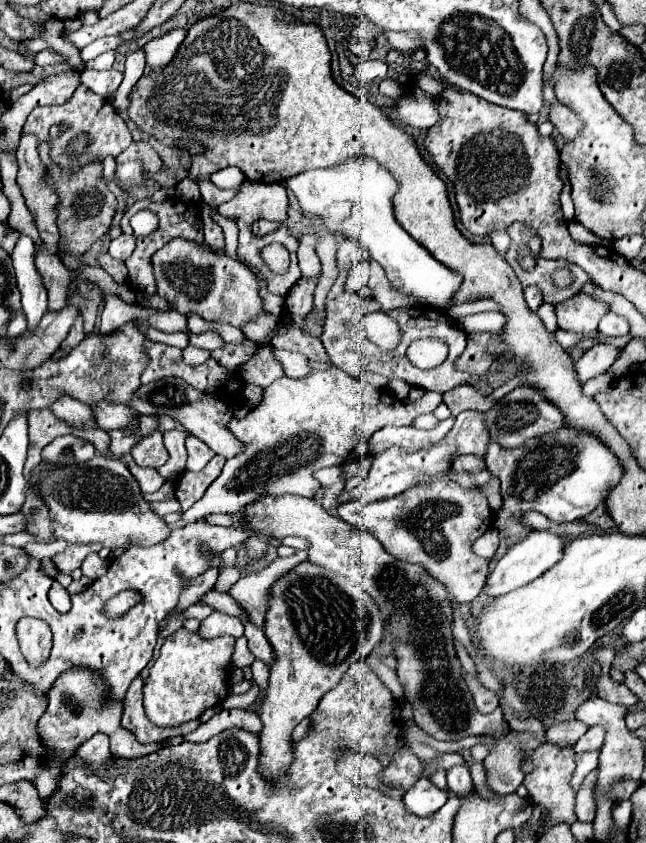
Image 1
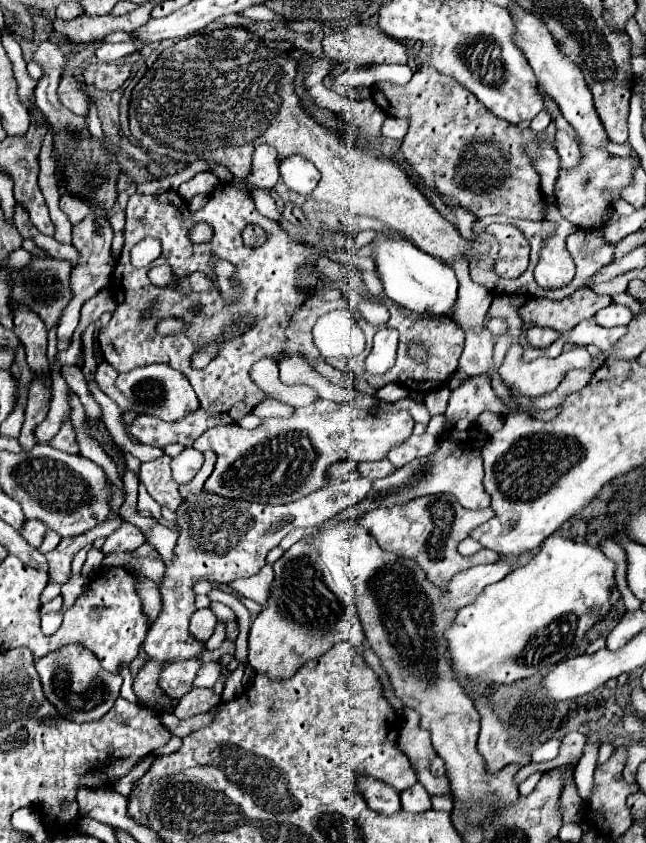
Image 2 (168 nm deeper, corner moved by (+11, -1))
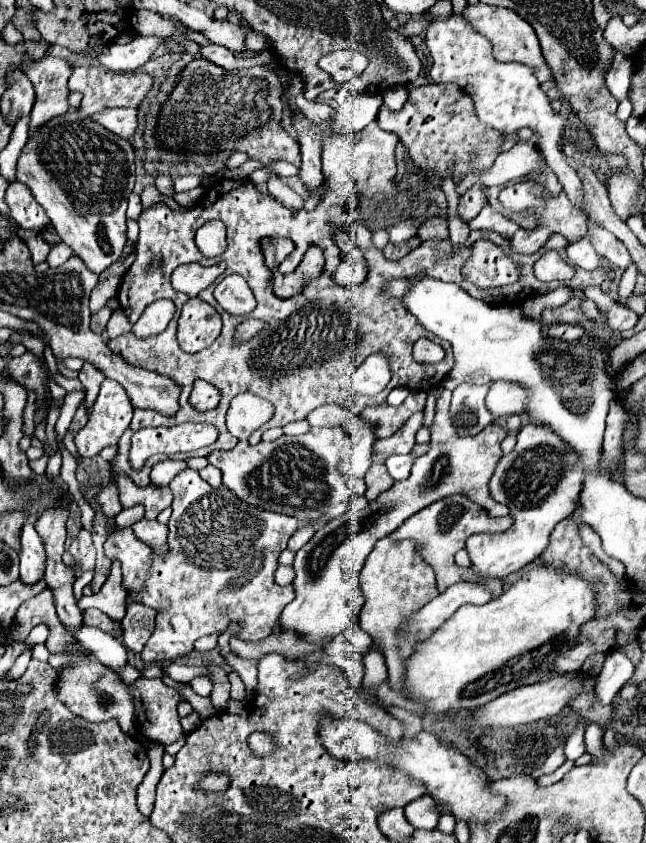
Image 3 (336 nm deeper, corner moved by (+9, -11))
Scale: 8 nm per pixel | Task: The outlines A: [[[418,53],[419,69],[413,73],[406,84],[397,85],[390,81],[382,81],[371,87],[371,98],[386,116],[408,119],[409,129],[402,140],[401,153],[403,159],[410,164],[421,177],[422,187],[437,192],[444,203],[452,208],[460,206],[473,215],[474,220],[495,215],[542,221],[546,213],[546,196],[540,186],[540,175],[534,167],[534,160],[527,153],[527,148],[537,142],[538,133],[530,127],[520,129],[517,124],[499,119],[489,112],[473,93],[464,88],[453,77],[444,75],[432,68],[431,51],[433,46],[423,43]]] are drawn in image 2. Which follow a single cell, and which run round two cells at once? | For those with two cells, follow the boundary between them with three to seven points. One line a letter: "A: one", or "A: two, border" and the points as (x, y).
A: one

